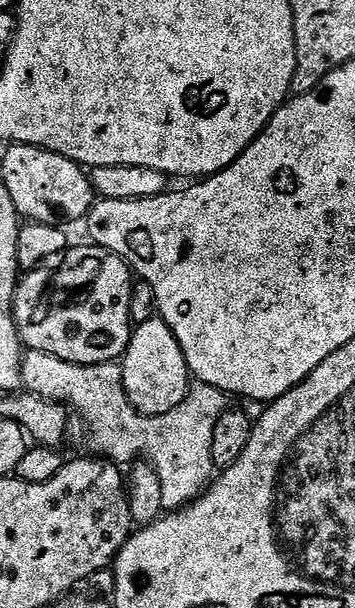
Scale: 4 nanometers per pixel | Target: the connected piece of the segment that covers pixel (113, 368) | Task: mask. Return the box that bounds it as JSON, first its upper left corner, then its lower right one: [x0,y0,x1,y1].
[22,350,228,512]

